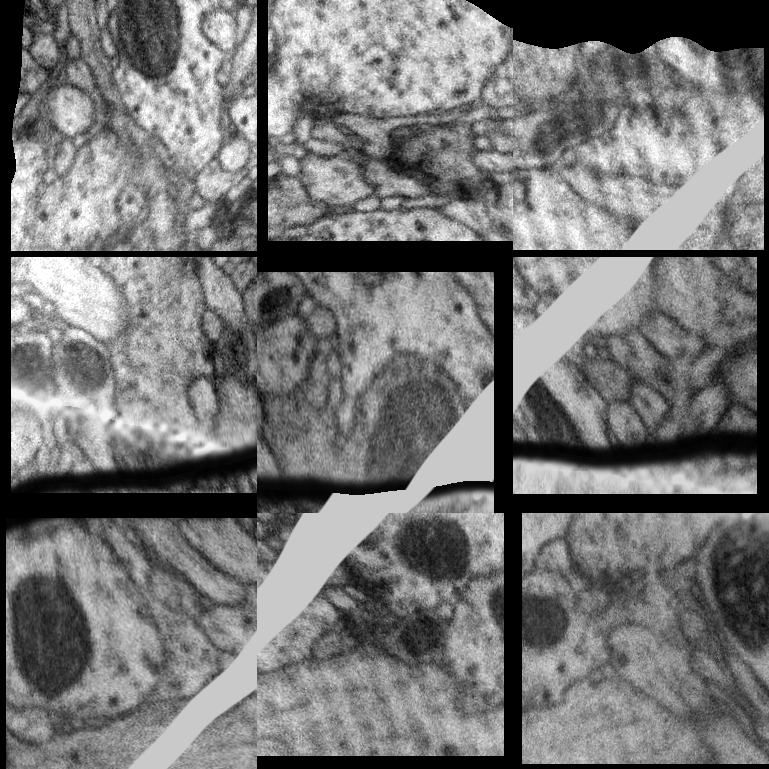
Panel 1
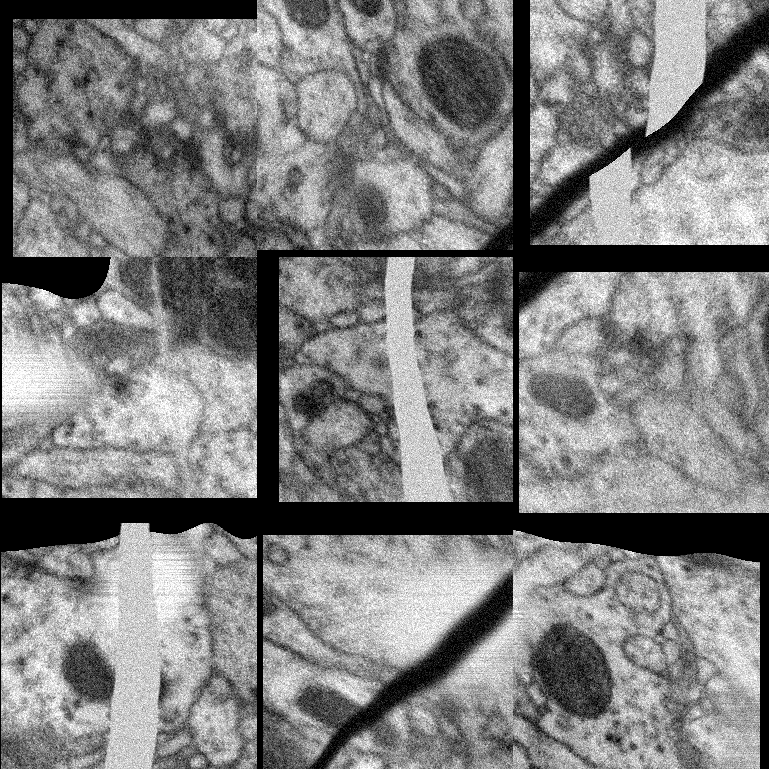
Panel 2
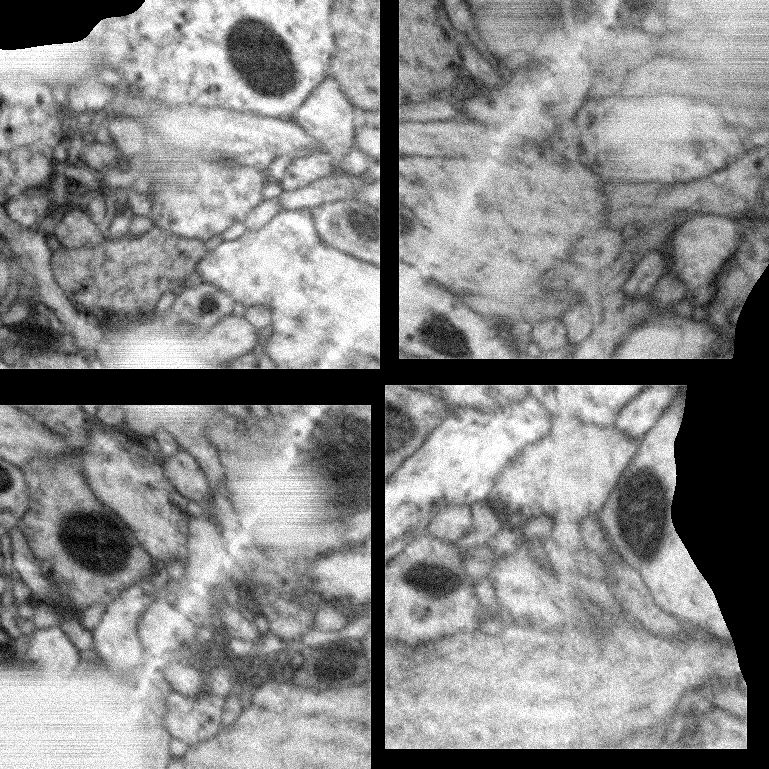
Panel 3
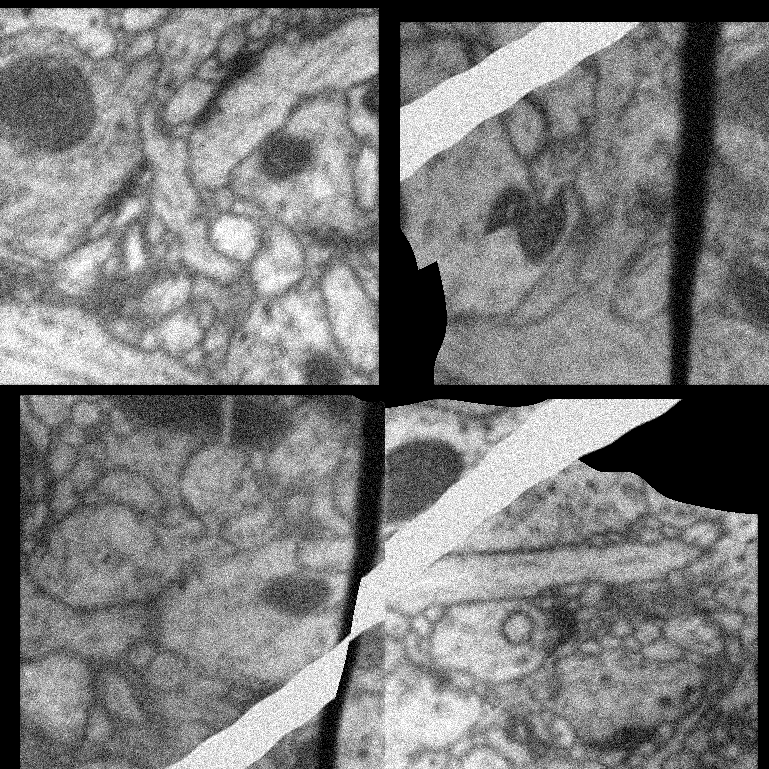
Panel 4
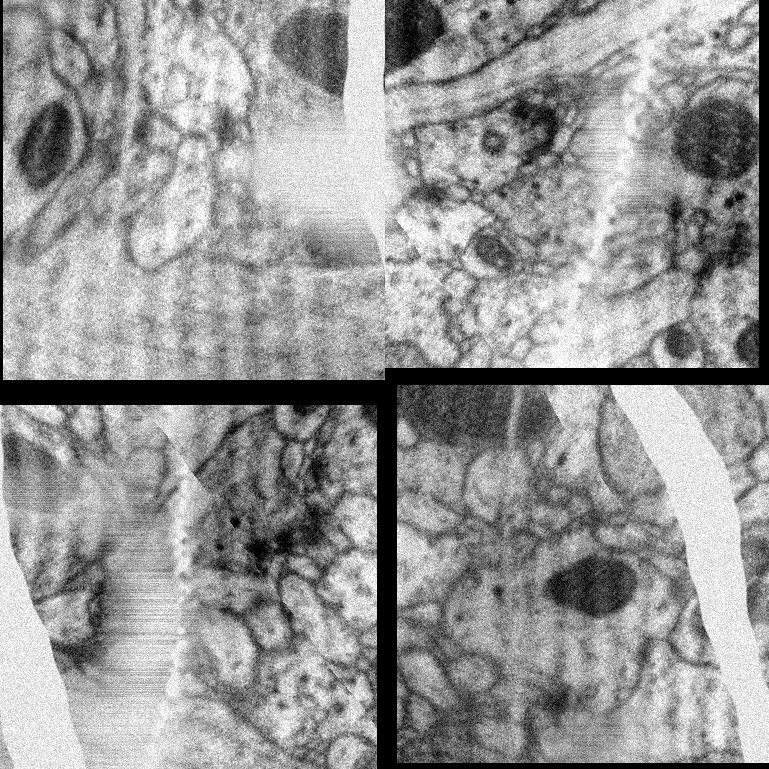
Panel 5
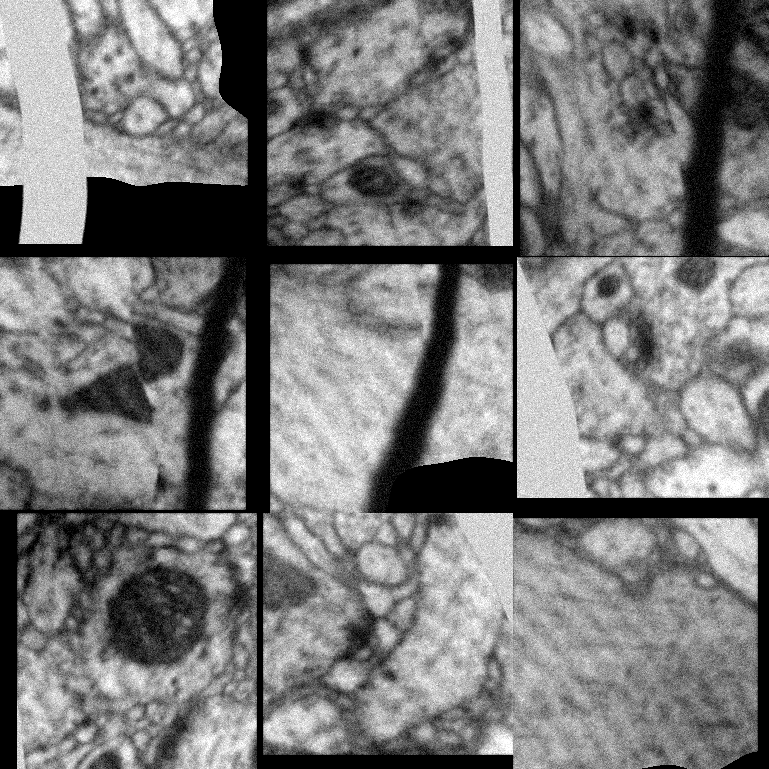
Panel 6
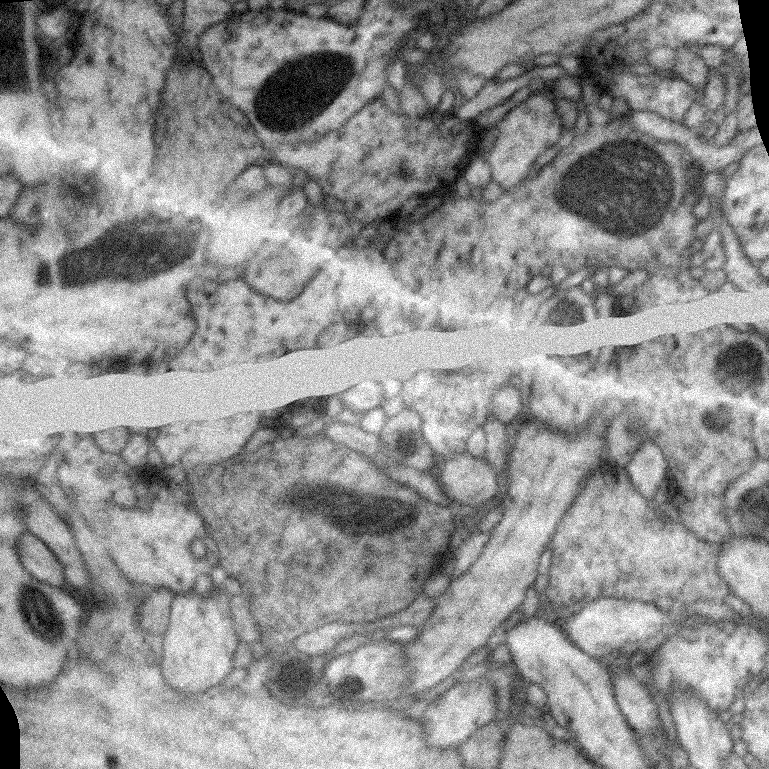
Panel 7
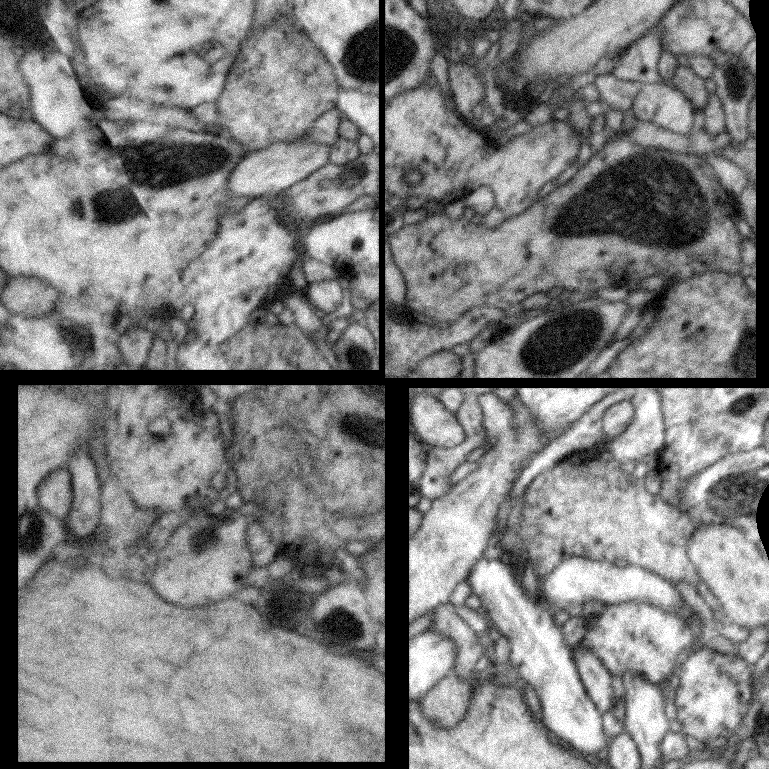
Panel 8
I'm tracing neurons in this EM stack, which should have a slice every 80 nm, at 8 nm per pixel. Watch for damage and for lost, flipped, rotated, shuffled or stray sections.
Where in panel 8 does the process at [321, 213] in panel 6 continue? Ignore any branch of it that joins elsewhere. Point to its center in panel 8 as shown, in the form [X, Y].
[327, 296]

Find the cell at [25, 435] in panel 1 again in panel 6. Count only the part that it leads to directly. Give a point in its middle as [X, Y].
[716, 410]

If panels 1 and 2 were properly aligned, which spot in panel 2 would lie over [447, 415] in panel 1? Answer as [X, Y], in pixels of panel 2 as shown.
[282, 739]

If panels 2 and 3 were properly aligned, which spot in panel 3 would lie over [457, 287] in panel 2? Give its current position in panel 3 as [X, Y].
[309, 187]

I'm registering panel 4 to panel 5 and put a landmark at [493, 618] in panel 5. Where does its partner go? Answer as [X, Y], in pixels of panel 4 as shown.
[184, 616]

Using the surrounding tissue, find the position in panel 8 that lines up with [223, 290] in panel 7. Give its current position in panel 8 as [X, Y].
[245, 208]

